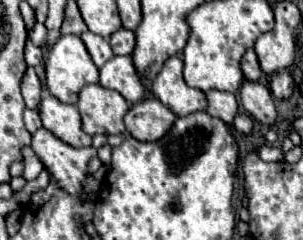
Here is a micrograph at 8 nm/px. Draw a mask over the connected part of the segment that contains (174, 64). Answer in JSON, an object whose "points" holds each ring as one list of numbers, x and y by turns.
{"points":[[171,56,161,72,155,76,153,94,171,108,177,116,187,116,191,112,199,112,207,108,205,94,201,90,189,88,183,80,183,60,177,56]]}

